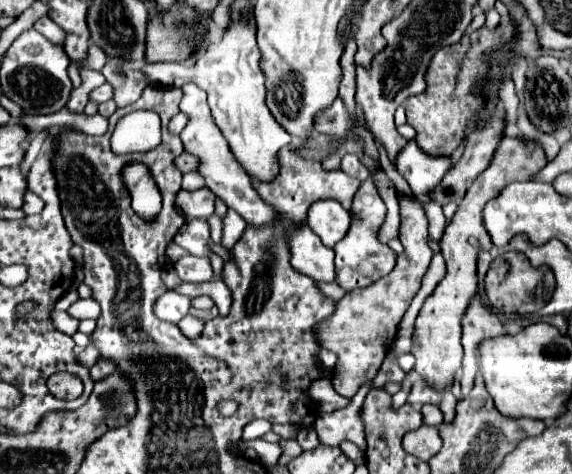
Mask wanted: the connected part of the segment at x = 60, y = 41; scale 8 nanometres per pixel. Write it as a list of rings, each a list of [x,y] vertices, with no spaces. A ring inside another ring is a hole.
[[[48,17],[38,19],[38,21],[34,23],[34,29],[36,29],[36,31],[40,31],[40,33],[42,33],[46,39],[50,39],[52,43],[56,43],[56,45],[60,45],[60,47],[64,47],[66,35],[64,35],[62,27],[58,27],[56,23],[52,23],[52,19],[48,19]]]

